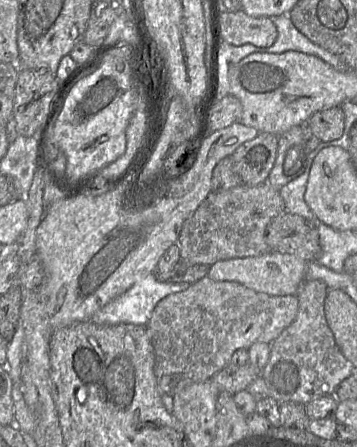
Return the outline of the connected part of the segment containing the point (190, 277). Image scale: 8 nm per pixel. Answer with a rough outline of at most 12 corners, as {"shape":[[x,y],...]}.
{"shape":[[177,243],[159,258],[152,274],[161,282],[194,283],[205,264],[184,264]]}

